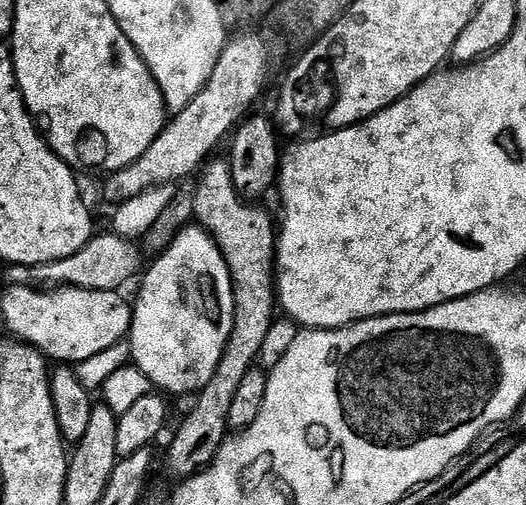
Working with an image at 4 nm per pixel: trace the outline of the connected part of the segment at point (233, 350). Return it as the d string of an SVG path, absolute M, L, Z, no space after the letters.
M210 158L201 169L194 184L194 220L210 233L210 237L218 243L218 249L224 254L224 262L230 271L234 283L234 325L228 338L228 346L224 346L224 354L220 358L220 366L216 366L216 374L197 393L194 409L181 421L180 430L172 436L170 449L166 452L166 468L177 478L194 476L208 467L216 458L223 440L228 435L232 398L236 398L236 390L251 375L250 367L255 367L260 350L264 346L264 338L274 325L276 316L276 224L257 203L245 199L238 192L233 180L233 170L229 159Z

